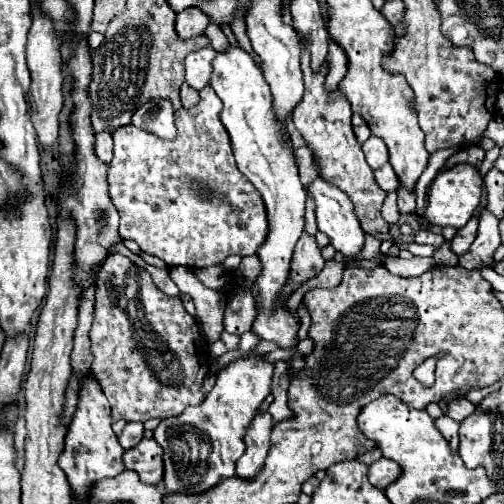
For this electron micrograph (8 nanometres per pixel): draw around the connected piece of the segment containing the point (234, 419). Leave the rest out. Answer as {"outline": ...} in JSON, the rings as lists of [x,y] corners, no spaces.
{"outline":[[[249,330],[249,332],[241,334],[239,344],[237,344],[237,350],[241,352],[241,358],[227,364],[217,374],[217,382],[215,382],[213,390],[207,394],[207,398],[199,406],[193,406],[191,410],[185,410],[181,416],[163,420],[155,428],[153,438],[165,450],[165,454],[163,454],[163,460],[165,460],[163,486],[165,486],[167,492],[191,492],[191,494],[195,494],[195,492],[203,492],[203,490],[215,486],[221,478],[235,476],[235,462],[245,452],[245,444],[243,444],[245,430],[251,422],[251,416],[255,416],[261,402],[269,394],[271,376],[273,376],[273,368],[275,368],[273,362],[267,362],[267,354],[257,354],[255,352],[259,344],[261,344],[261,338],[255,332]]]}

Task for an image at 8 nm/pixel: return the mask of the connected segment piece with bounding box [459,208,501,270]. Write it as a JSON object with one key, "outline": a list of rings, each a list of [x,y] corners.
{"outline":[[[487,208],[481,210],[479,216],[479,232],[475,242],[471,244],[469,252],[465,252],[459,258],[459,264],[463,268],[479,268],[479,266],[489,266],[493,260],[495,250],[501,246],[501,234],[499,234],[499,218],[489,212]]]}

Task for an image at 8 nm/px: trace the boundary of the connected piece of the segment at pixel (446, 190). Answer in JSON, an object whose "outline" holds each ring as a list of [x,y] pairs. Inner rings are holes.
{"outline":[[[457,164],[451,170],[439,172],[429,186],[427,208],[425,208],[427,222],[431,222],[433,226],[463,228],[477,210],[477,206],[481,204],[481,188],[483,188],[483,180],[479,176],[479,170],[471,164]]]}

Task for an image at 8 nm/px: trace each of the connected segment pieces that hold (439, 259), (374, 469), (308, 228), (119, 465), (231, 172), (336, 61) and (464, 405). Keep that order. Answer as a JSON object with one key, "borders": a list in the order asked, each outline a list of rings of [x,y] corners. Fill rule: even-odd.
{"borders":[[[[444,242],[441,246],[439,246],[434,255],[433,259],[437,265],[444,266],[457,266],[458,265],[458,256],[455,255],[450,250],[450,243]]],[[[381,458],[369,468],[369,482],[381,490],[385,490],[389,484],[393,484],[401,476],[401,466],[393,460]]],[[[308,195],[306,198],[304,232],[307,232],[307,234],[315,235],[317,231],[318,228],[316,224],[315,204],[312,197]]],[[[87,372],[81,378],[77,408],[71,416],[71,424],[67,426],[65,448],[59,456],[59,466],[69,478],[73,496],[77,500],[87,500],[89,488],[93,486],[93,482],[107,478],[107,476],[113,478],[113,476],[121,474],[125,470],[123,462],[121,462],[123,452],[125,452],[123,446],[119,444],[115,432],[111,430],[111,412],[109,412],[107,398],[103,396],[101,384],[99,384],[99,380],[95,380],[95,376],[91,372]]],[[[211,86],[199,92],[201,100],[193,108],[181,108],[175,114],[177,138],[175,142],[157,140],[149,132],[135,126],[123,126],[113,132],[113,160],[109,164],[109,196],[121,216],[119,234],[123,240],[135,240],[139,248],[151,256],[161,258],[167,266],[207,268],[221,264],[227,256],[255,254],[267,234],[267,216],[261,196],[251,188],[251,182],[239,172],[231,138],[221,124],[221,100]]],[[[329,36],[329,48],[327,48],[327,78],[325,78],[325,88],[329,92],[337,90],[339,82],[347,74],[347,54],[339,44]]],[[[463,398],[463,400],[457,400],[457,402],[449,404],[447,416],[453,418],[453,420],[457,420],[457,422],[461,422],[461,420],[465,420],[467,416],[471,416],[473,410],[475,410],[475,406],[473,406],[467,398]]]]}

